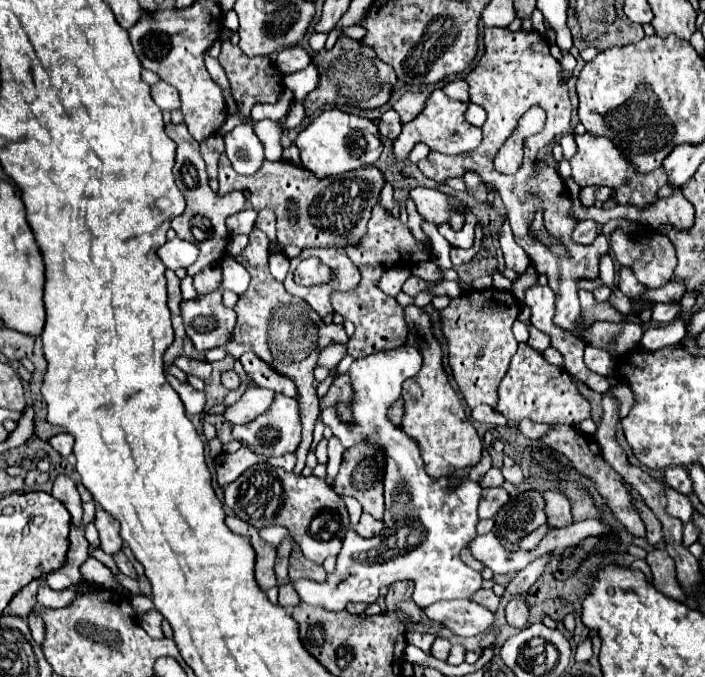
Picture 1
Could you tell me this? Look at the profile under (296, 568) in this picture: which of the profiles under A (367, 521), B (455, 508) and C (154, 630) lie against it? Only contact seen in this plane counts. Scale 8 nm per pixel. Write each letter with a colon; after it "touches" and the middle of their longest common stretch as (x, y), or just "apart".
A: apart
B: touches (310, 580)
C: apart

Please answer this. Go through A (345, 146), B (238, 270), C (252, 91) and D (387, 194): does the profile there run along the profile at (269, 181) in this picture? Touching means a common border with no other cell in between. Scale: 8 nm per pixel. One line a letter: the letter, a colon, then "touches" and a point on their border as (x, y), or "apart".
A: touches (335, 175)
B: apart
C: apart
D: touches (380, 192)

